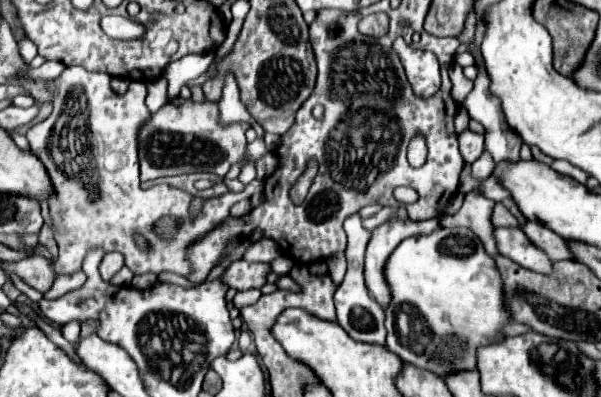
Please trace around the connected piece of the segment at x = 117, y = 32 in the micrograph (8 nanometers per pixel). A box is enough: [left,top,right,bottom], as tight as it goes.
[100,16,144,40]

